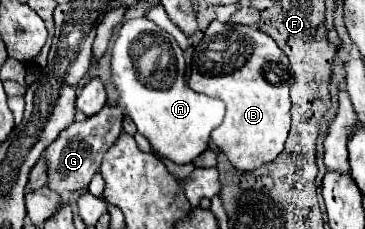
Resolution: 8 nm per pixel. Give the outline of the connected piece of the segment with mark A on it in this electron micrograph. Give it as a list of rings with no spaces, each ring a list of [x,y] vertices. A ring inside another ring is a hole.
[[[148,19],[126,21],[112,49],[110,69],[120,93],[118,103],[128,109],[128,117],[148,139],[158,159],[184,165],[208,149],[210,133],[222,123],[224,105],[188,87],[184,55],[172,35]]]

